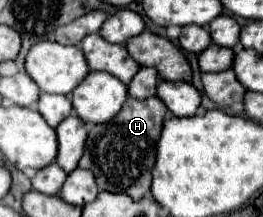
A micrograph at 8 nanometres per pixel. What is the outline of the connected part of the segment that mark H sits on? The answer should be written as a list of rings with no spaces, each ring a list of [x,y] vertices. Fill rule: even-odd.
[[[129,97],[129,101],[125,101],[125,109],[121,109],[113,121],[89,125],[89,137],[81,157],[81,167],[93,171],[99,189],[111,193],[127,193],[133,197],[133,201],[139,201],[145,193],[149,193],[151,171],[157,157],[157,141],[161,137],[167,113],[169,111],[159,97],[149,97],[145,101]]]

